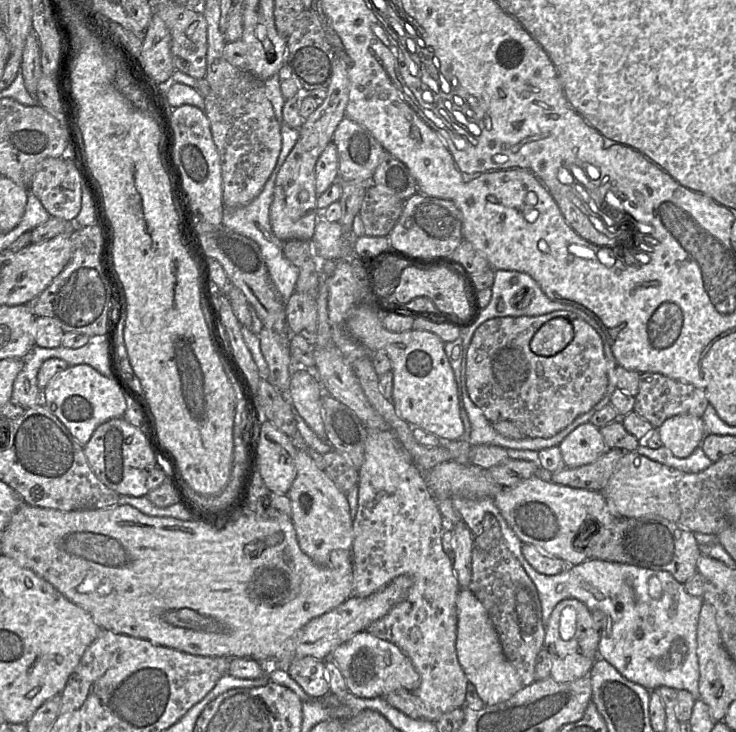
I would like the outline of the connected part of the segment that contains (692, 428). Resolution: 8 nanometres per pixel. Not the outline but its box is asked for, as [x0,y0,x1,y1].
[657,414,705,458]

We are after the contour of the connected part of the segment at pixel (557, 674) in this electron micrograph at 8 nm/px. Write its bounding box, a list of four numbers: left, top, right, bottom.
[544,598,600,683]

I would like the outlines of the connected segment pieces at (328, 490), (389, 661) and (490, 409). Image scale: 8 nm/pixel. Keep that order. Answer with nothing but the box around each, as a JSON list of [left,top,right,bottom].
[[286,450,353,566],[330,631,420,698],[466,310,608,438]]

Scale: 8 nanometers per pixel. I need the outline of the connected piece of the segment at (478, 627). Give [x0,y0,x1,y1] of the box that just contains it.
[456,589,524,706]

